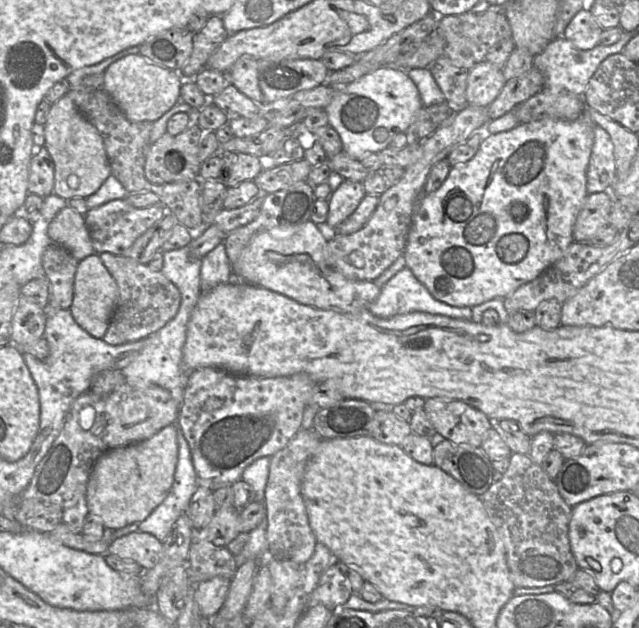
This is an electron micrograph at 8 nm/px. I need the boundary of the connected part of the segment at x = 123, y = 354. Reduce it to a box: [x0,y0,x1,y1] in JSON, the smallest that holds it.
[22,306,145,435]

